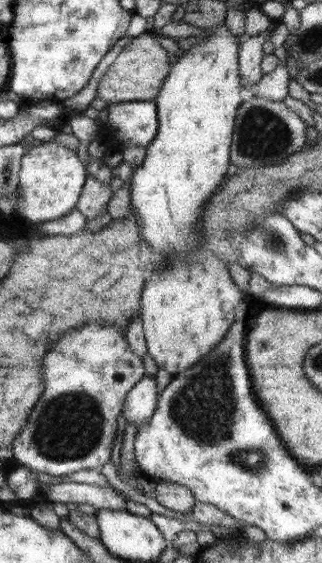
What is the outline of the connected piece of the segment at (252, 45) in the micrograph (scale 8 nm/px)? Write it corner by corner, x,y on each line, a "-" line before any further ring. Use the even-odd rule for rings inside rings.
272,28
266,29
259,35
245,38
239,42
239,74
245,81
245,86
252,86
263,77
261,62
265,54
262,46
268,40
271,30

